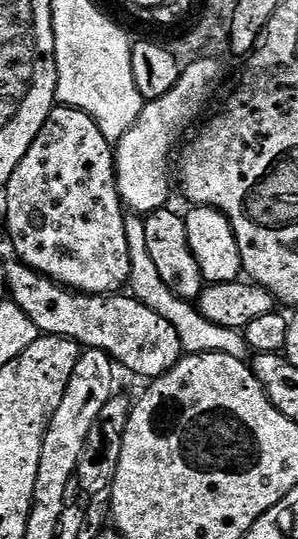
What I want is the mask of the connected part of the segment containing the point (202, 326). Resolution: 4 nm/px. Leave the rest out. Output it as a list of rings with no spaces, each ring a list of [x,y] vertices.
[[[133,212],[124,215],[125,238],[126,243],[129,244],[130,260],[130,276],[127,286],[131,296],[145,304],[147,308],[152,308],[153,312],[164,317],[165,320],[169,321],[169,324],[173,325],[177,331],[177,336],[181,339],[182,348],[186,355],[220,353],[231,355],[235,359],[245,360],[249,354],[249,347],[246,338],[240,331],[221,328],[220,325],[205,320],[192,303],[177,297],[169,286],[161,280],[157,268],[154,267],[153,258],[149,255],[143,219],[142,215]]]

